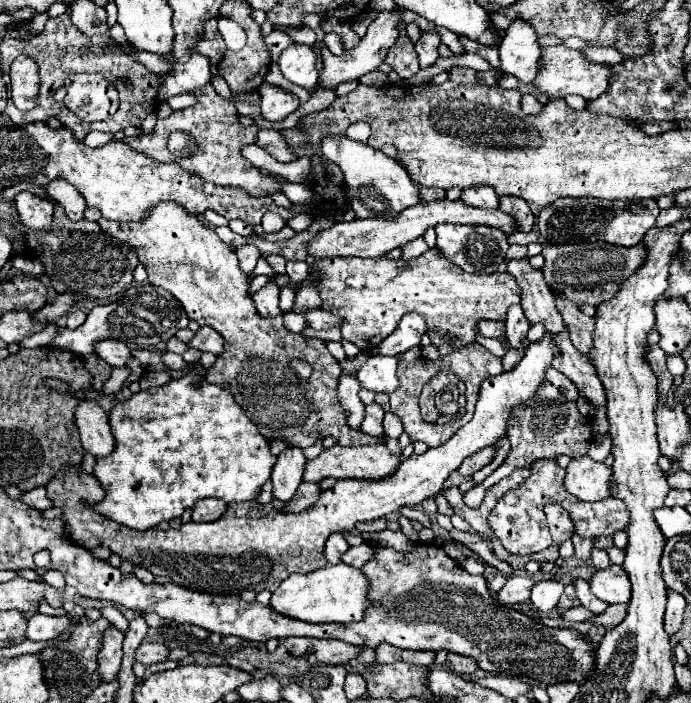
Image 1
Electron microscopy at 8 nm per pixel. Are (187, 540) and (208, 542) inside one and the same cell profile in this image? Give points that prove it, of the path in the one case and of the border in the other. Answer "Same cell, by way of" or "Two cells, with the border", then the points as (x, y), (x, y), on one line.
Same cell, by way of (197, 544)

